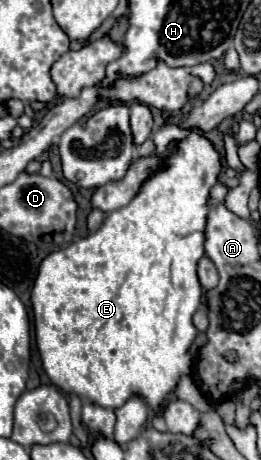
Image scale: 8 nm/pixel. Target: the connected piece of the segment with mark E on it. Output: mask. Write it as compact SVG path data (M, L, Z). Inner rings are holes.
M166 124L152 140L160 164L144 180L138 194L128 206L110 212L92 236L48 254L38 268L31 292L36 344L46 374L60 390L84 396L104 408L118 408L132 394L140 394L158 410L174 392L178 378L192 374L188 348L198 334L192 316L202 302L196 268L204 256L210 188L218 182L222 162L214 144L196 128Z

